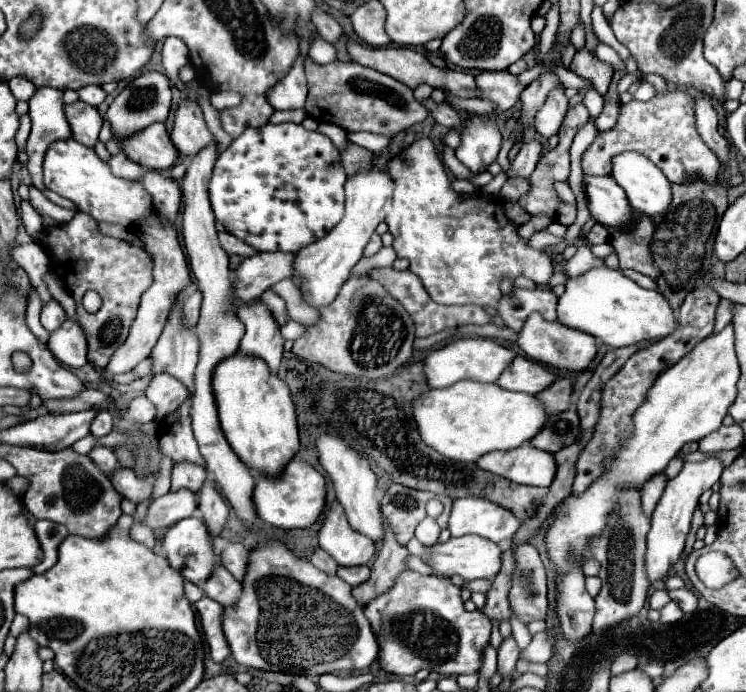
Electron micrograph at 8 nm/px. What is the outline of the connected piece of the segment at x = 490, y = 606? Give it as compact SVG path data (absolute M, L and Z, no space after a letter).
M507 549L503 553L501 571L493 579L493 585L487 591L487 603L481 609L485 613L485 617L489 617L495 623L501 623L501 621L509 621L511 619L511 609L509 609L507 593L509 593L509 579L511 579L513 565L515 565L515 559L511 557L511 551Z

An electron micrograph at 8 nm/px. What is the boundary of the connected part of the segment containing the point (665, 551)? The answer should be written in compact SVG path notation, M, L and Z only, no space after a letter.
M705 459L701 463L685 463L681 473L673 479L669 479L655 511L651 517L651 529L647 533L647 553L645 553L645 573L649 577L649 583L667 579L669 569L679 561L681 553L683 553L683 545L685 545L685 537L689 533L691 527L691 517L693 511L699 503L699 495L713 487L713 483L719 481L723 471L723 465L719 459Z

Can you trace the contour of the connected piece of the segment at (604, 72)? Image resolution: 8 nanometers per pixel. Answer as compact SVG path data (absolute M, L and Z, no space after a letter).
M587 49L575 53L569 69L575 75L587 79L599 91L599 95L605 95L607 93L609 83L611 83L611 77L613 77L613 67L609 63L599 61L597 57L593 57Z

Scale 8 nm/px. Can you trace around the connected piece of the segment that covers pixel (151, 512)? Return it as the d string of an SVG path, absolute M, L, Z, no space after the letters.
M181 489L177 493L167 493L149 505L143 525L151 527L151 529L171 527L177 521L193 515L195 509L197 509L197 495L191 493L189 489Z

